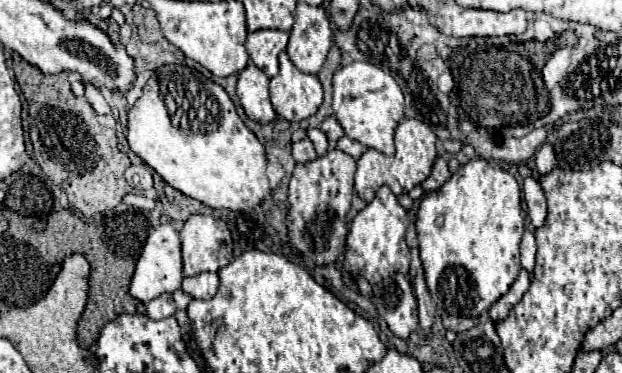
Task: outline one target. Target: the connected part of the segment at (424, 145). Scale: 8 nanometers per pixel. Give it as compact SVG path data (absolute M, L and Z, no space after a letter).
M404 118L396 128L396 154L394 156L386 156L382 152L370 148L358 158L356 176L354 176L354 190L364 202L372 202L376 190L382 184L386 184L396 196L400 196L402 192L412 190L414 186L418 186L420 182L424 182L428 178L432 164L434 164L434 158L436 158L434 132L420 120Z

